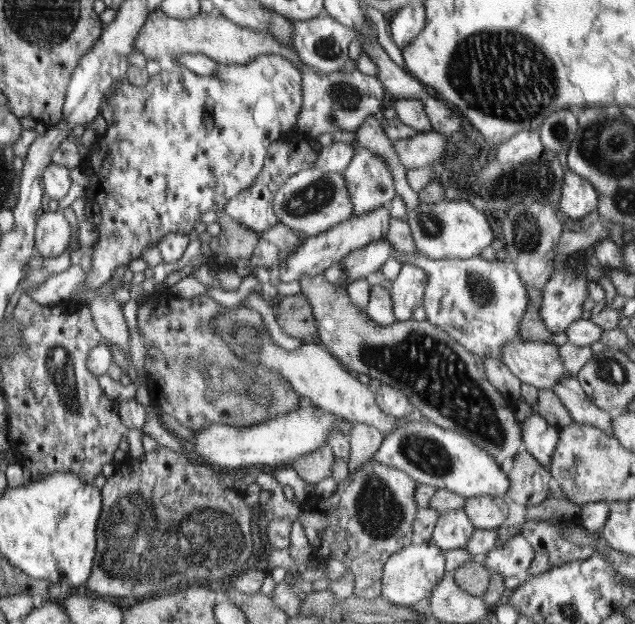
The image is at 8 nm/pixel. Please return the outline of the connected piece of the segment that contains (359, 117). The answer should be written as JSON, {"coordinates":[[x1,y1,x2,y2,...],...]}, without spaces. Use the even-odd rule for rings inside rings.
{"coordinates":[[303,68,303,109,300,110,297,129,315,140,323,133,356,131,367,117,380,111,384,103,385,87,376,78,354,70,353,72,320,72,316,68]]}

